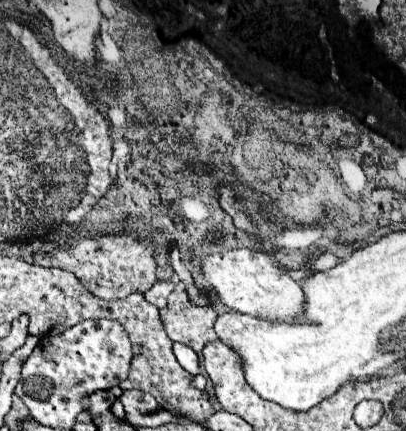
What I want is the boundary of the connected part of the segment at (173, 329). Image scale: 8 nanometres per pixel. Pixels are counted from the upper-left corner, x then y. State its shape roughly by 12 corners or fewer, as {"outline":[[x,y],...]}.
{"outline":[[185,289],[159,317],[171,341],[201,353],[217,339],[217,311],[193,305]]}

